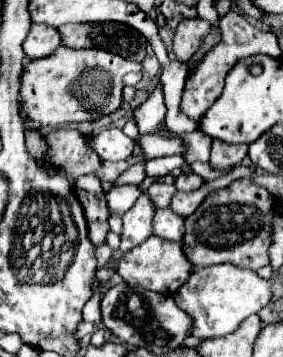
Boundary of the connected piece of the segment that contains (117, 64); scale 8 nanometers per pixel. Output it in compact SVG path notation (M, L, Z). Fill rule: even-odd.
M59 47L51 55L25 65L21 83L23 113L37 125L53 127L77 121L95 121L119 109L123 77L131 71L141 71L141 63L131 63L103 49Z

